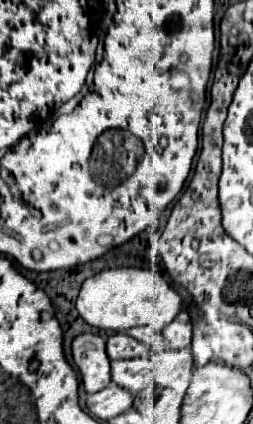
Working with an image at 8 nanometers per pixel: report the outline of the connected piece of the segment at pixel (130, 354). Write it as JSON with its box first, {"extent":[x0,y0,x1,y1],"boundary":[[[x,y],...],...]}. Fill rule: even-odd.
{"extent":[107,333,145,359],"boundary":[[[115,333],[107,339],[109,359],[133,359],[143,355],[143,351],[145,351],[145,345],[125,333]]]}

